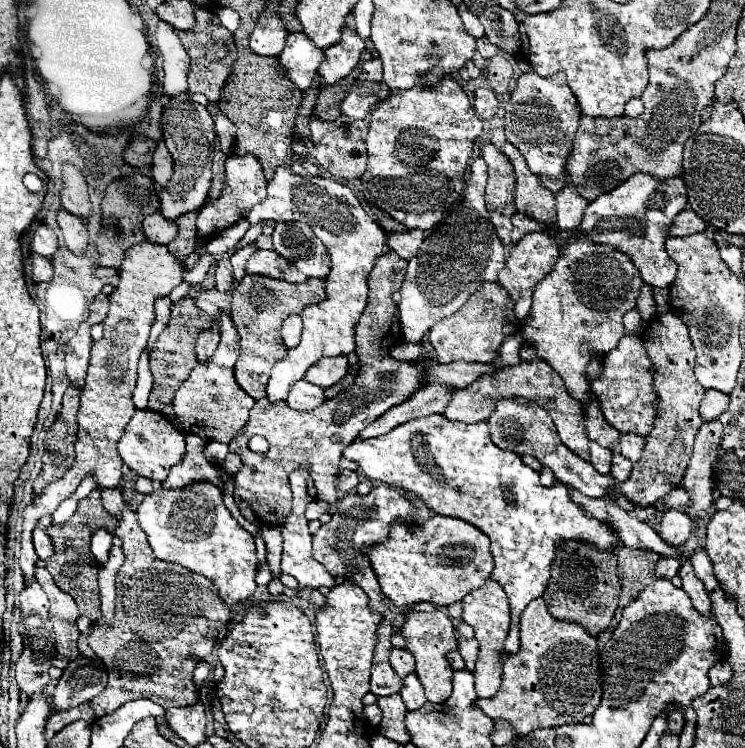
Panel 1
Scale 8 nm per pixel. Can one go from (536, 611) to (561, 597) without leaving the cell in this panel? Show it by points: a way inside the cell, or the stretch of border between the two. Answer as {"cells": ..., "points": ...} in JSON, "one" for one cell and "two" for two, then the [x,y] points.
{"cells":"two","points":[[543,597],[553,618],[580,624],[593,638],[597,639]]}

